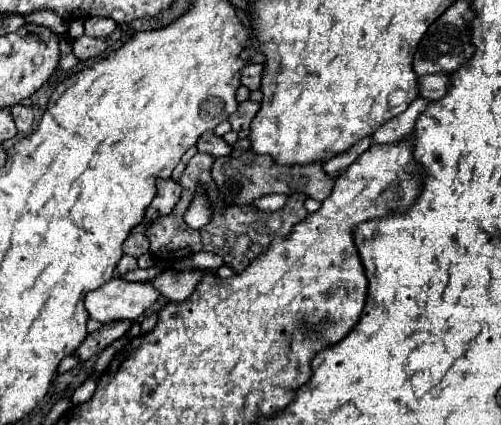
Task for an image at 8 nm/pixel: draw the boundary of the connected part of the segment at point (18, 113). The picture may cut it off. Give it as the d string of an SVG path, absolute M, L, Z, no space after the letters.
M15 105L15 107L11 107L11 115L13 115L13 121L15 121L19 133L25 133L25 135L31 133L31 129L33 129L33 111L31 111L31 107Z

